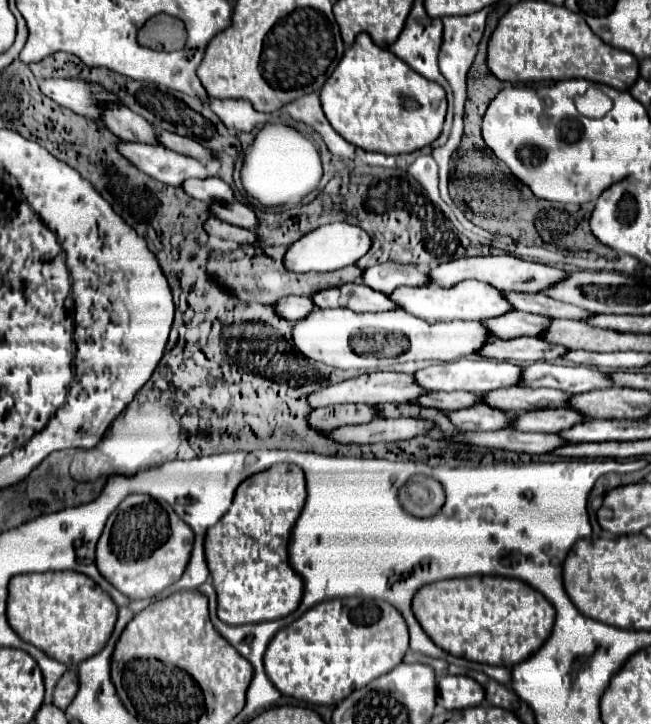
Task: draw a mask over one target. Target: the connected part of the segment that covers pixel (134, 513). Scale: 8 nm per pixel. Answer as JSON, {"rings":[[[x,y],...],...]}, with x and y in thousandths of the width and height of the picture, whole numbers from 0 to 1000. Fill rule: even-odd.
{"rings":[[[198,684],[171,709],[149,747],[149,786],[198,827],[229,827],[278,800],[296,758],[296,733],[253,692]]]}

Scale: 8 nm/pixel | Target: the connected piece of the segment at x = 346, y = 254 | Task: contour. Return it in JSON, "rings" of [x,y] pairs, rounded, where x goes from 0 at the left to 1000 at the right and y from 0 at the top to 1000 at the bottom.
{"rings":[[[527,305],[505,308],[505,311],[493,311],[475,322],[469,322],[462,330],[447,336],[438,347],[435,366],[438,366],[438,372],[453,374],[453,377],[481,374],[478,369],[505,369],[502,374],[515,374],[515,372],[542,366],[551,355],[558,355],[564,349],[567,341],[570,341],[570,327],[558,316],[551,316],[539,308],[527,308]]]}

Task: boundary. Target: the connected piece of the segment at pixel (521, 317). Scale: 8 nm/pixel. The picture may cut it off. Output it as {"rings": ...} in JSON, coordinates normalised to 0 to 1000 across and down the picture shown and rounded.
{"rings":[[[785,430],[773,438],[760,438],[754,443],[739,443],[745,454],[754,454],[754,465],[767,468],[788,468],[788,465],[825,465],[831,457],[837,457],[843,438],[834,435],[816,435],[806,430]]]}

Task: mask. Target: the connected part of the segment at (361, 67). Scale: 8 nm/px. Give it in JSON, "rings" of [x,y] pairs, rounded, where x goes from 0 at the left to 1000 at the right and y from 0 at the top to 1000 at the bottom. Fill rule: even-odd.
{"rings":[[[551,46],[515,93],[515,101],[499,112],[493,145],[508,175],[530,195],[588,214],[634,211],[662,200],[677,186],[687,153],[687,137],[677,117],[647,106],[594,68],[579,65],[564,46]],[[619,131],[637,134],[647,142],[647,151],[622,153],[616,142],[610,142],[610,134]]]}

